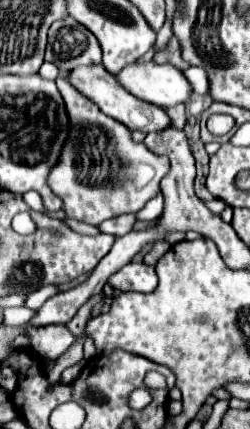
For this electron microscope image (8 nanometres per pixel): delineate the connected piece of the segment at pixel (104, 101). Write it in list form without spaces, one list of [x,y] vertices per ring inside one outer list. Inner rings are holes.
[[[81,66],[81,70],[75,70],[75,72],[69,76],[69,80],[71,80],[89,100],[93,100],[107,116],[119,120],[119,122],[125,124],[129,130],[141,130],[141,132],[149,134],[149,132],[161,132],[161,130],[165,130],[165,128],[169,128],[169,126],[173,124],[171,118],[169,118],[169,114],[167,114],[163,108],[153,106],[153,104],[149,104],[149,102],[145,102],[145,100],[135,98],[129,90],[125,90],[125,88],[121,86],[121,82],[119,82],[111,72],[105,70],[105,66]]]

